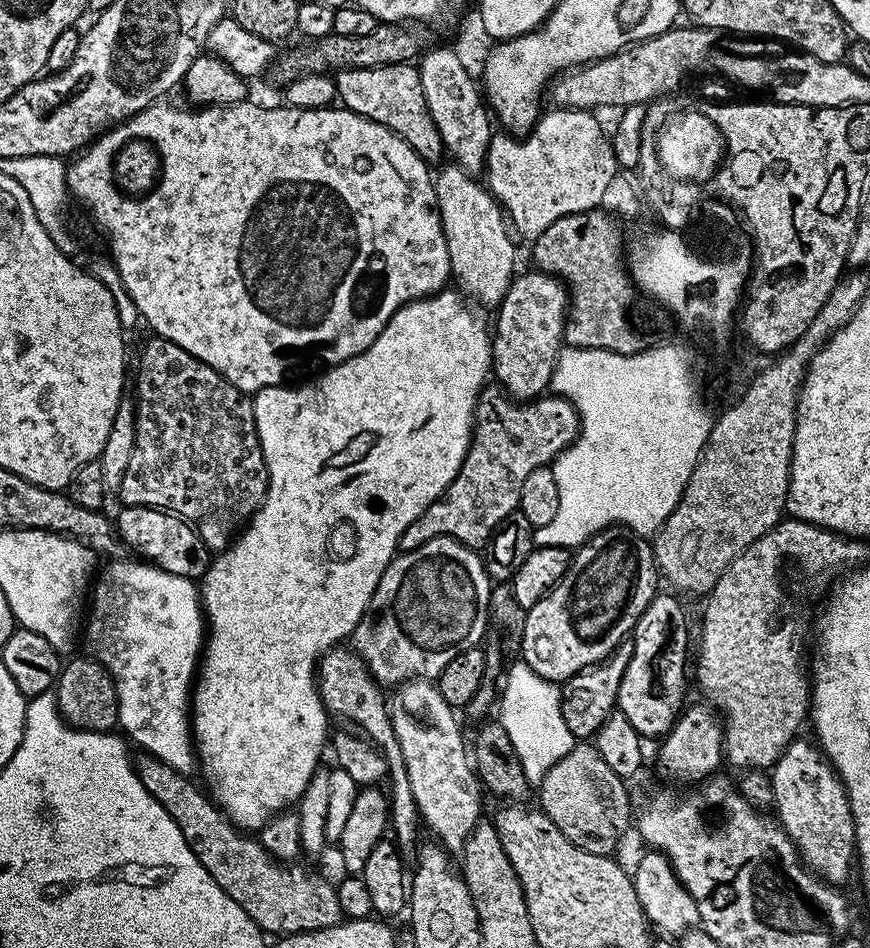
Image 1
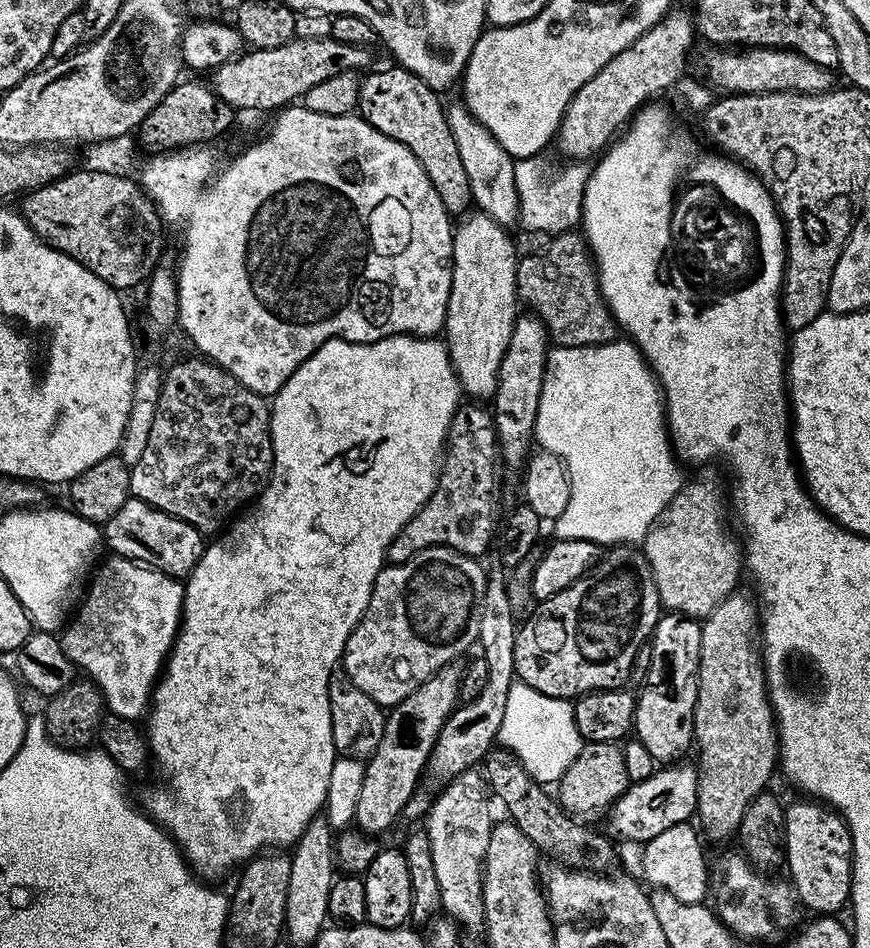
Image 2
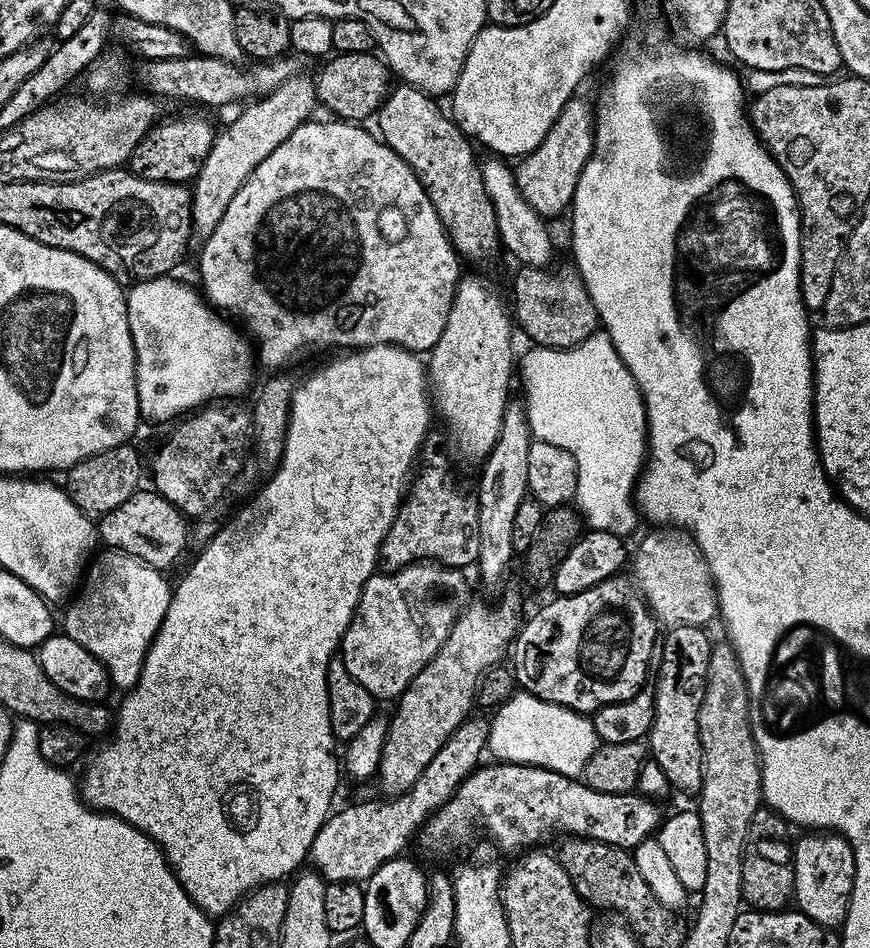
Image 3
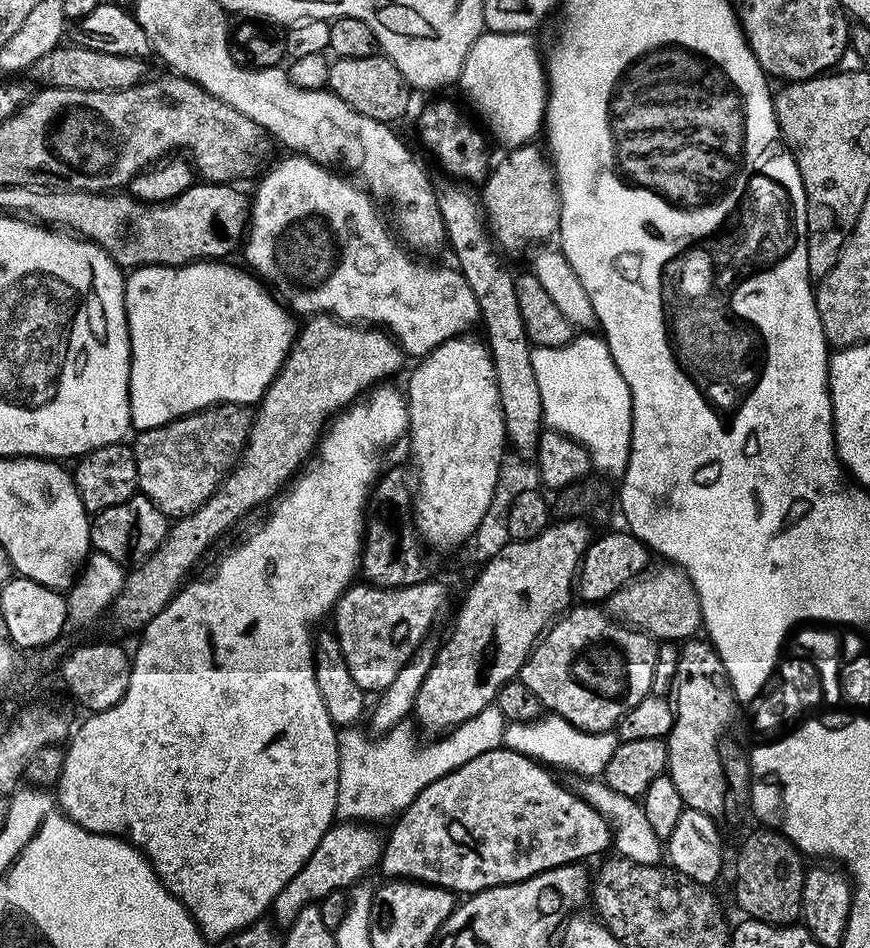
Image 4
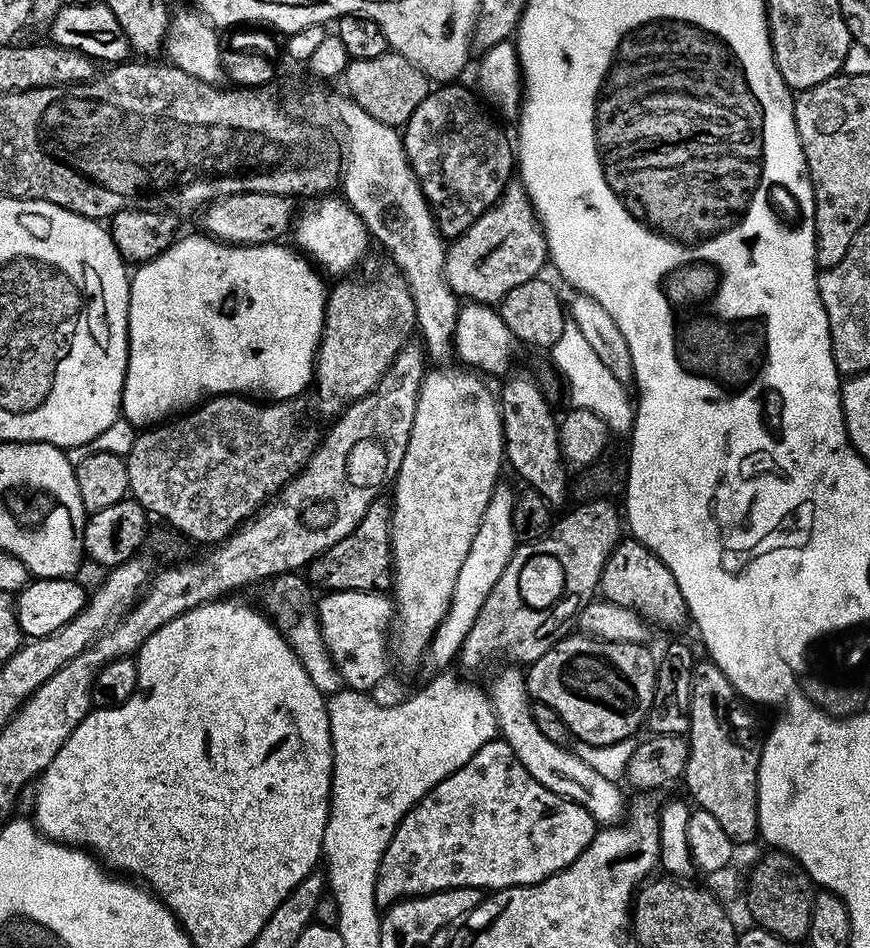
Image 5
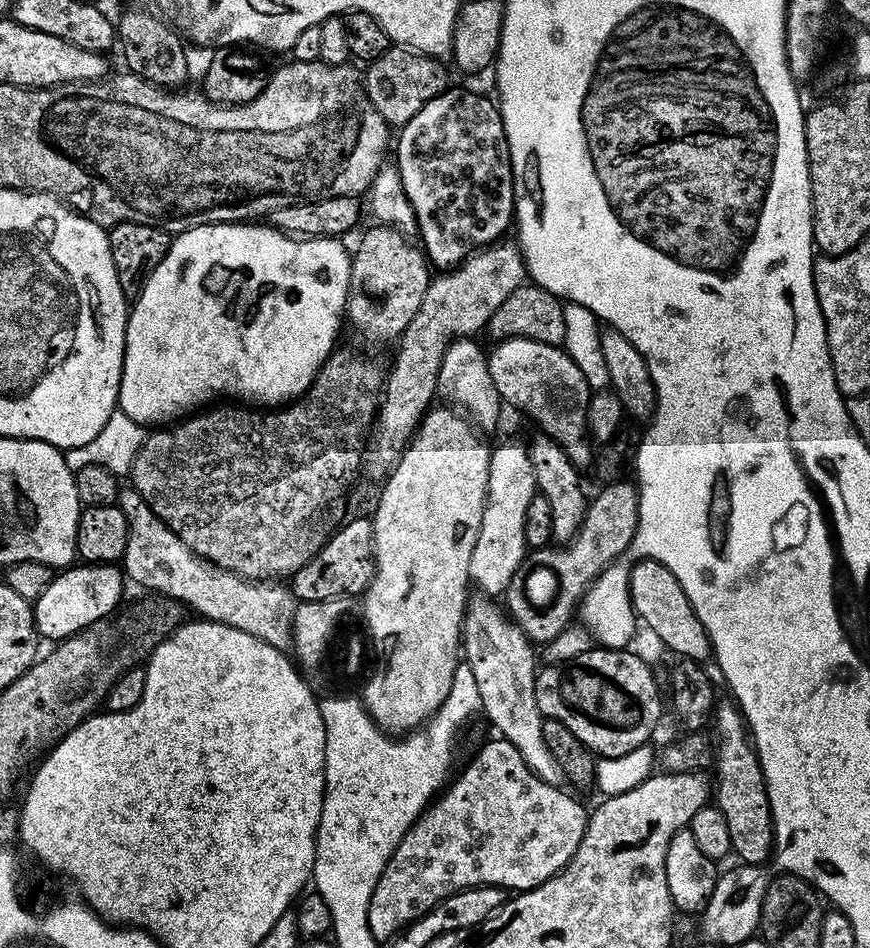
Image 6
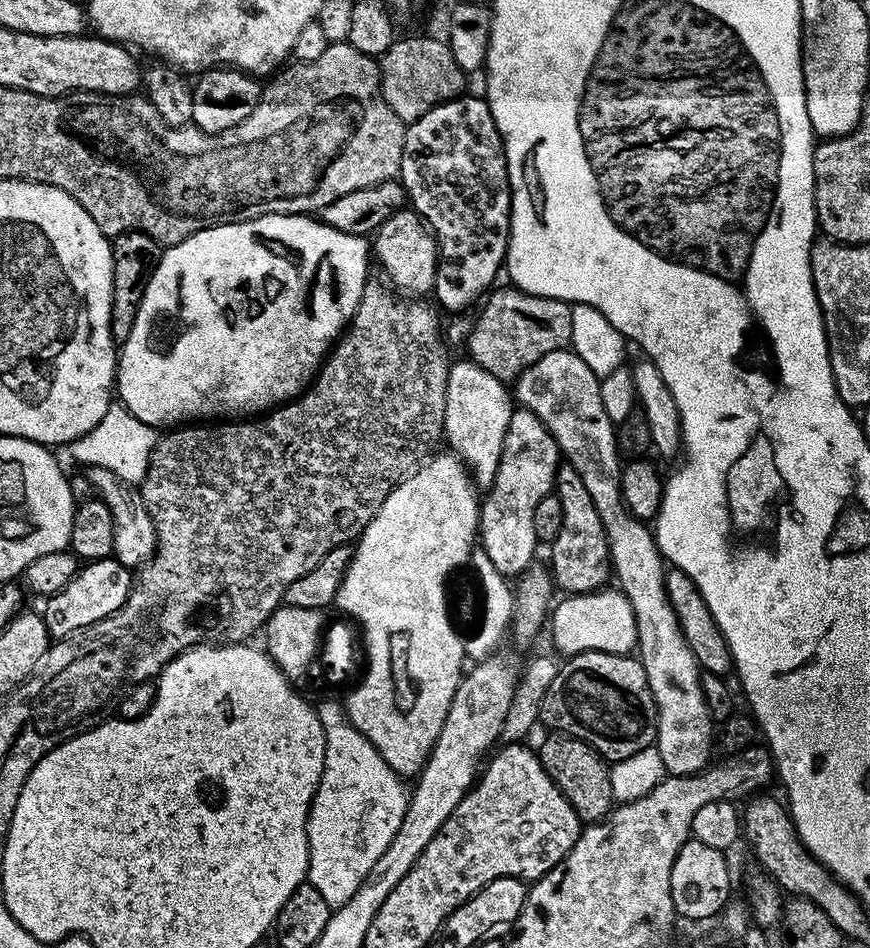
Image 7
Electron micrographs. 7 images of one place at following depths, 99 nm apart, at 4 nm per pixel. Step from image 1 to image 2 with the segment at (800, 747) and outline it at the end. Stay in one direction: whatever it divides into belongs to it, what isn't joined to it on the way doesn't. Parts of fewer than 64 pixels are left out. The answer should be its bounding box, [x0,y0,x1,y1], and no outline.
[784,798,852,913]

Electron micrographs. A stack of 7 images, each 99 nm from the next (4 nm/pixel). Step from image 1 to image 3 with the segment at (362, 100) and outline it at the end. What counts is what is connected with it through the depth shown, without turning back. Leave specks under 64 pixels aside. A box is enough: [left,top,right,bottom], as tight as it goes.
[374,83,502,264]

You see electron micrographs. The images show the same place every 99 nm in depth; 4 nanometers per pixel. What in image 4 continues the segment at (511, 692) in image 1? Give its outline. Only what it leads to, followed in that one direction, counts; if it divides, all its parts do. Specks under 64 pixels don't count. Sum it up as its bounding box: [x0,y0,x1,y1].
[503,714,619,778]

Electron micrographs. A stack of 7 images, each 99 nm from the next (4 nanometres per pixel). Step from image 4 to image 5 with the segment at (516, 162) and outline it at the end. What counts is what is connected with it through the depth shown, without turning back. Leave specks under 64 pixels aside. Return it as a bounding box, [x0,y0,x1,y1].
[444,182,548,305]

